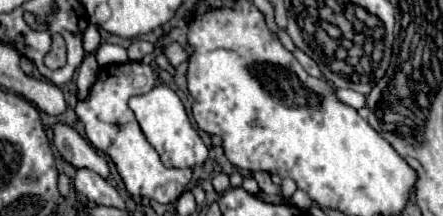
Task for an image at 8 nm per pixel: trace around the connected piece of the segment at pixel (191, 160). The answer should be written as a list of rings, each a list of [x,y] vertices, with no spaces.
[[[155,86],[143,96],[133,96],[129,100],[129,108],[133,110],[147,142],[159,152],[165,166],[195,168],[197,164],[203,164],[207,160],[207,146],[199,138],[197,130],[191,126],[183,102],[169,86]]]

